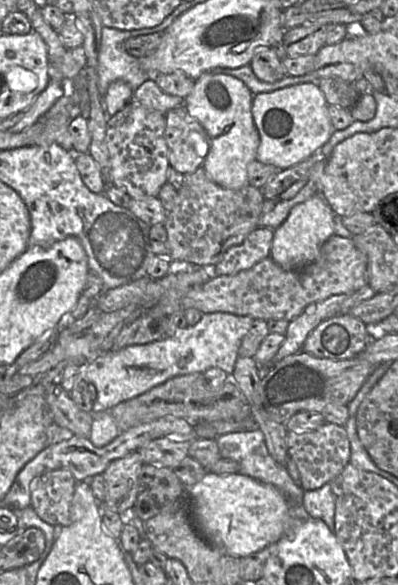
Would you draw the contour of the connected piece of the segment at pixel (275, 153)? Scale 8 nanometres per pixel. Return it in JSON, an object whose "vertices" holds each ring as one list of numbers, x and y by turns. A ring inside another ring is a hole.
{"vertices":[[313,82,254,95,252,115,260,137,256,161,287,169,308,159,335,131,327,107,323,92]]}

